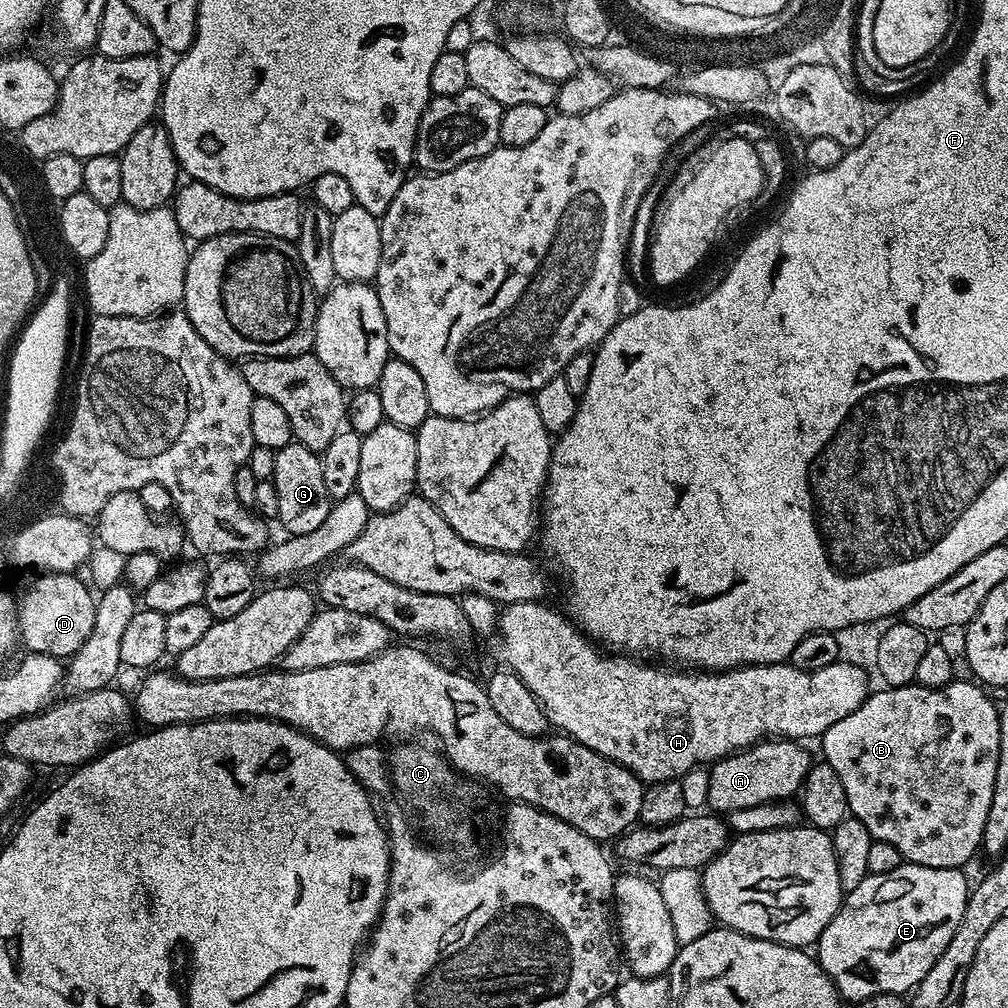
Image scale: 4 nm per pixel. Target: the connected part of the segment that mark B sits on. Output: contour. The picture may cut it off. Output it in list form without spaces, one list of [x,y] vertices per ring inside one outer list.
[[[952,679],[940,688],[927,688],[915,682],[903,684],[901,688],[891,686],[883,689],[885,692],[873,691],[867,700],[854,710],[854,714],[846,714],[842,722],[834,722],[830,730],[826,730],[822,737],[824,743],[823,759],[838,774],[842,787],[846,789],[846,802],[849,813],[867,823],[873,840],[890,842],[904,855],[909,864],[921,864],[931,868],[963,869],[964,863],[981,847],[986,826],[986,814],[990,814],[990,798],[994,798],[994,778],[998,770],[998,754],[1000,753],[1000,710],[997,701],[992,701],[985,689],[979,683],[969,680]]]

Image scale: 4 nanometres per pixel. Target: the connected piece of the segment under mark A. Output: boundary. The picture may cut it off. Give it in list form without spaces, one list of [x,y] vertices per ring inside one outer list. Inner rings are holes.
[[[769,738],[760,743],[736,752],[732,756],[726,756],[723,760],[711,765],[708,772],[709,796],[707,807],[716,814],[727,814],[734,810],[746,810],[746,806],[762,806],[762,802],[771,800],[787,800],[795,797],[803,789],[804,779],[808,769],[812,767],[813,757],[808,757],[808,752],[803,743],[783,738]]]

